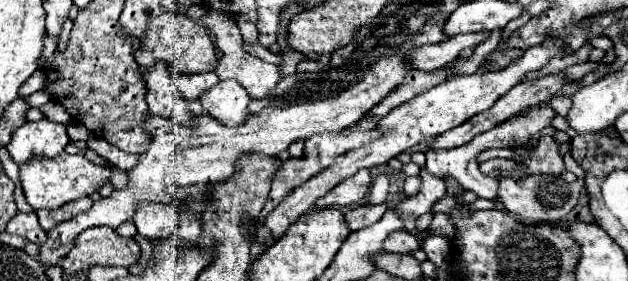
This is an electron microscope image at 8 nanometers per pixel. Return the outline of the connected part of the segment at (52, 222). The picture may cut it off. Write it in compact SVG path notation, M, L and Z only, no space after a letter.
M82 197L80 201L70 201L68 205L62 205L60 209L54 209L54 211L46 211L46 209L40 209L36 211L38 219L40 219L40 225L44 231L50 231L54 229L58 223L62 221L68 221L70 217L76 217L78 213L84 213L92 207L92 199L90 197Z

